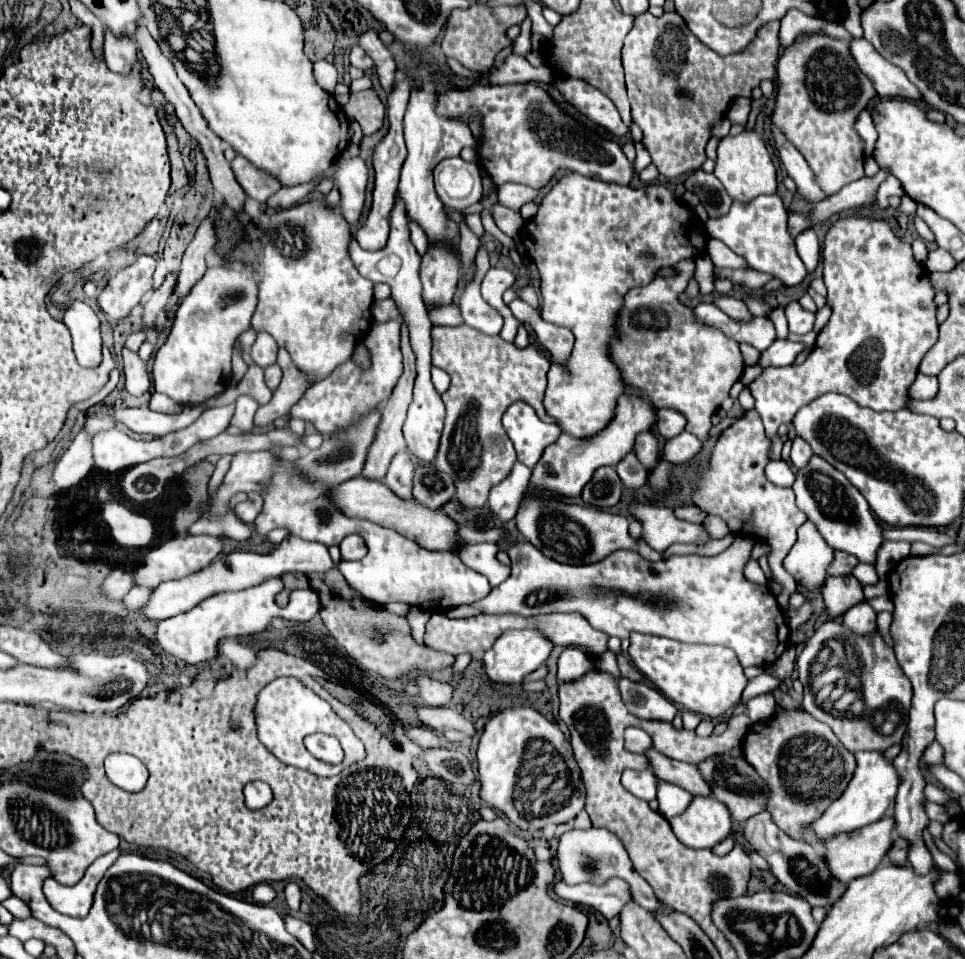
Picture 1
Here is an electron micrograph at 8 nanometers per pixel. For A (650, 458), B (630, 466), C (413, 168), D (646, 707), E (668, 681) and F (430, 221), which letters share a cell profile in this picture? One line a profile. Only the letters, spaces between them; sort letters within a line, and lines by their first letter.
A
B
C F
D
E

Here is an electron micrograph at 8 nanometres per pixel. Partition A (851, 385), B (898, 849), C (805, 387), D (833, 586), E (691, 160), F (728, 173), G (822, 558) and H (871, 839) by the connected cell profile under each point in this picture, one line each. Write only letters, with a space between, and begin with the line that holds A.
A C
B
D
E
F
G
H

